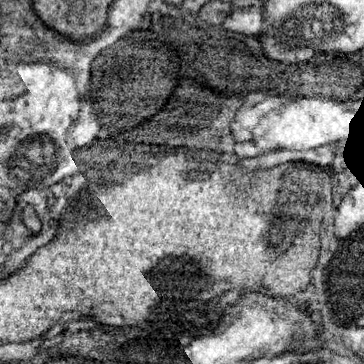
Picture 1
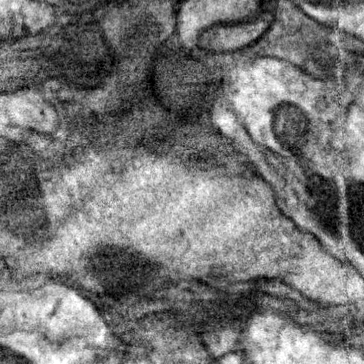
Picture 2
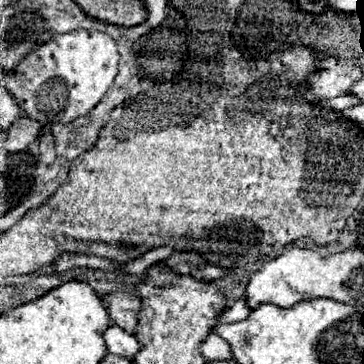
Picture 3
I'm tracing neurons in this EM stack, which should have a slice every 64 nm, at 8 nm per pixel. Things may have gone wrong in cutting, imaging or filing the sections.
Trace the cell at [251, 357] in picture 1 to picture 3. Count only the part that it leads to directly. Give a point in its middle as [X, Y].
[355, 277]

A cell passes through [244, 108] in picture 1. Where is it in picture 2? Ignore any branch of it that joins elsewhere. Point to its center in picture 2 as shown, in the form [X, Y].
[28, 110]

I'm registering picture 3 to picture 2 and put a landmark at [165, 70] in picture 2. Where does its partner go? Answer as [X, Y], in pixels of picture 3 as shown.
[176, 44]

